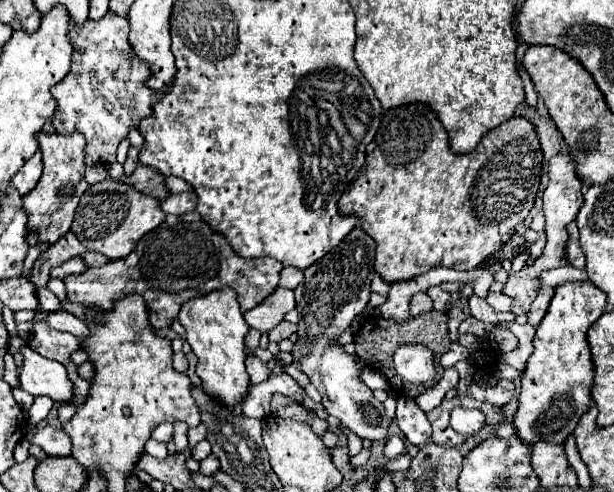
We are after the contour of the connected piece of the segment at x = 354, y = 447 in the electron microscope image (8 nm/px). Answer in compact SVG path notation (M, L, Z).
M343 429L343 433L348 436L348 448L349 448L349 457L353 457L358 454L363 448L363 441L357 435L352 433L349 429Z

